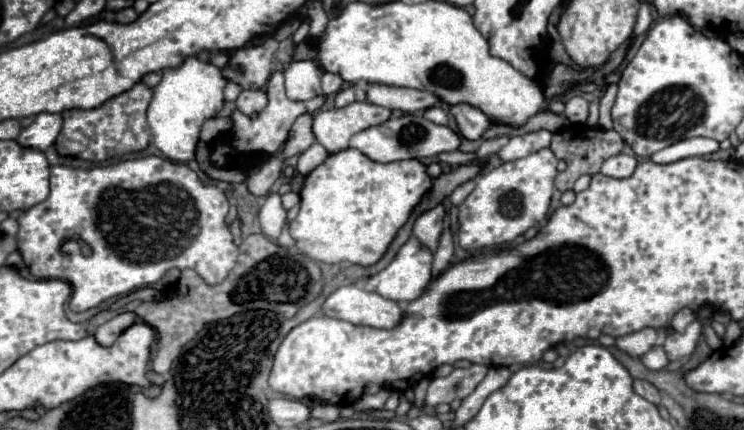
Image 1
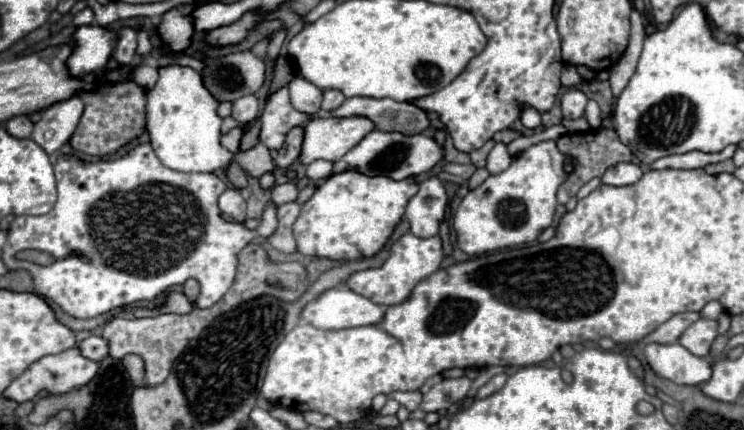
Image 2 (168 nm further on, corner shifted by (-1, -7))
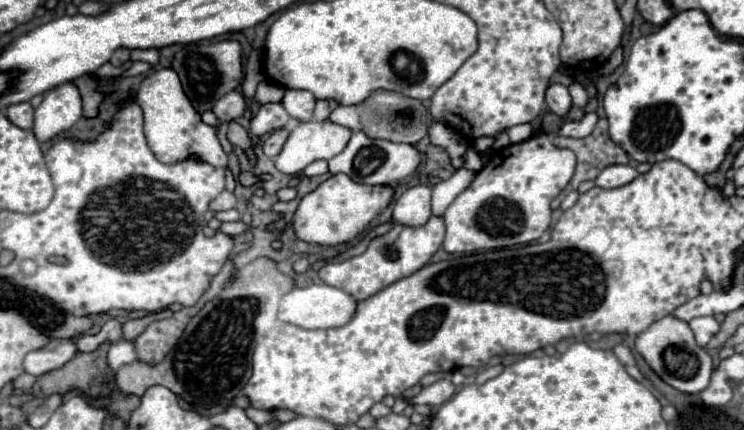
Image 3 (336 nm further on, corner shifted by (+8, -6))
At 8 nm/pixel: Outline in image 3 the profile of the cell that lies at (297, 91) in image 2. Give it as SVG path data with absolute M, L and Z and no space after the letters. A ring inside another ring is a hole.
M285 90L281 104L289 112L291 118L295 118L299 122L307 122L313 118L313 110L315 110L317 100L307 90Z

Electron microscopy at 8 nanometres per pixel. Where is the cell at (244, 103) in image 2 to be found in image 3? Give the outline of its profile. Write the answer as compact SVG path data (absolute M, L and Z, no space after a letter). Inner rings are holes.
M237 90L227 92L221 100L217 100L217 104L215 104L215 108L213 108L213 114L215 114L221 122L237 120L243 112L245 112L245 98L243 98L243 94L237 92Z

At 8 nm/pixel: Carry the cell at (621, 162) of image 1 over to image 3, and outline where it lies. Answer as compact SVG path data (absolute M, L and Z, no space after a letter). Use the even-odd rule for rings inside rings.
M613 164L613 166L605 168L605 170L597 176L595 184L597 184L599 188L619 188L619 186L629 184L629 182L635 180L637 176L639 176L639 172L637 172L633 166L629 166L629 164Z

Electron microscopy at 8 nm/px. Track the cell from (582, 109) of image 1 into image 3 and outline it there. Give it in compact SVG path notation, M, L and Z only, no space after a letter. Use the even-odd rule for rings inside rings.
M549 84L547 90L545 90L545 102L547 102L551 112L555 112L559 116L565 116L567 110L571 108L571 96L569 96L567 86L563 86L563 84Z

